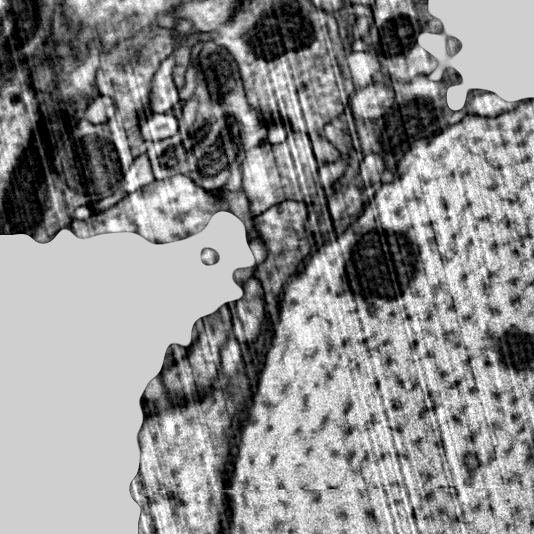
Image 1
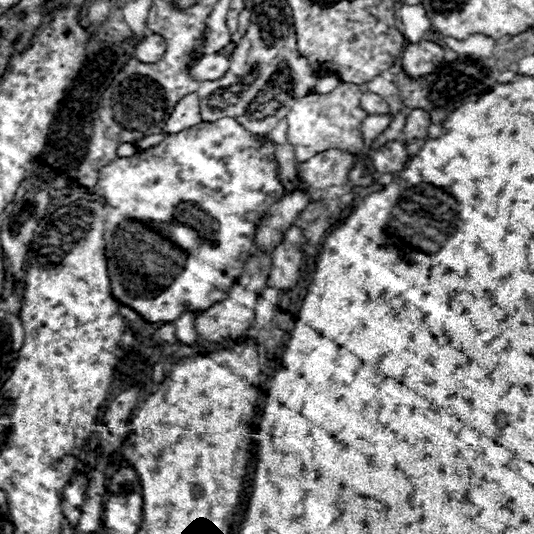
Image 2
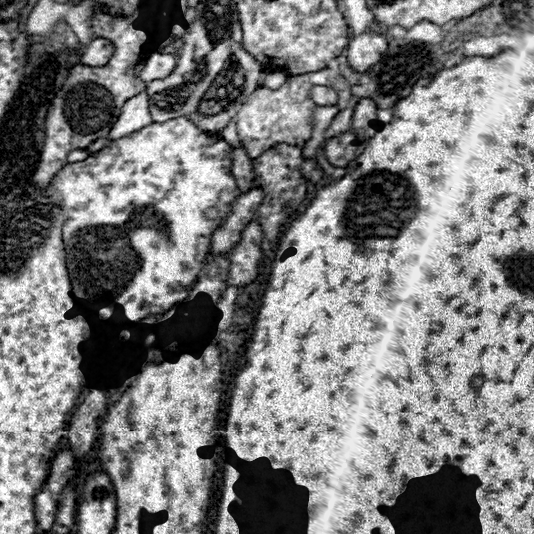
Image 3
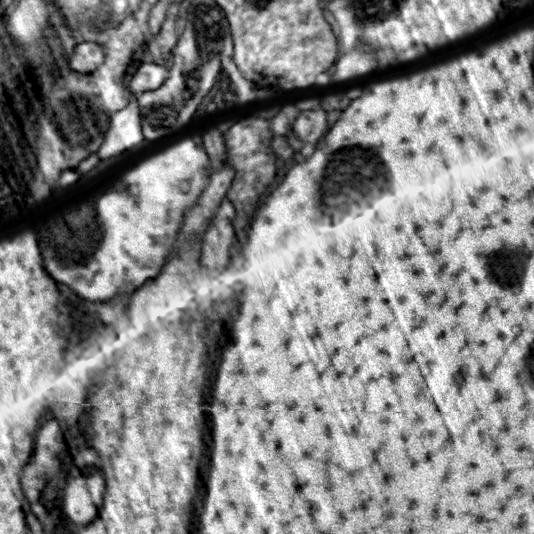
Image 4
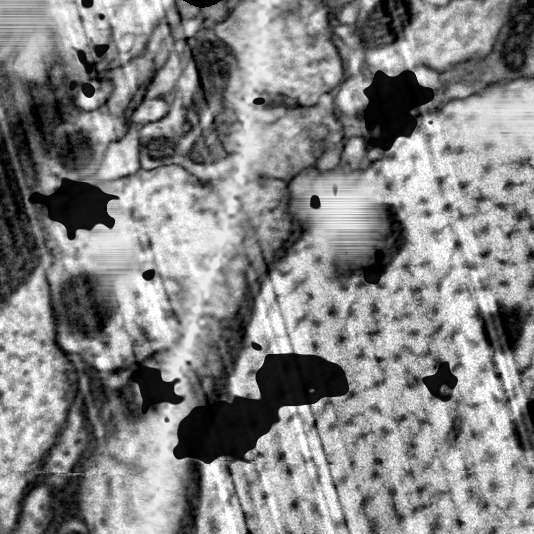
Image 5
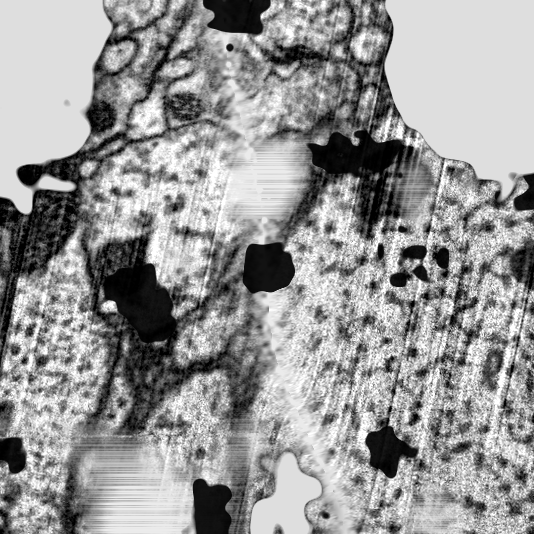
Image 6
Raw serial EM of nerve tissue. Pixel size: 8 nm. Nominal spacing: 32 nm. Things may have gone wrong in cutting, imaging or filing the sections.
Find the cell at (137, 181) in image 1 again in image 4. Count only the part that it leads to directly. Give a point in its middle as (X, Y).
(125, 129)

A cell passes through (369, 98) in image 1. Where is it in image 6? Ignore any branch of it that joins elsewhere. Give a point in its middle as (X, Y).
(370, 44)

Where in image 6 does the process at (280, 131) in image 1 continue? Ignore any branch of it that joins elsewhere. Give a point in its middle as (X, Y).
(284, 69)

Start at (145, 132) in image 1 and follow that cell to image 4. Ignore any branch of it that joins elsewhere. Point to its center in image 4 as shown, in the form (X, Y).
(151, 77)

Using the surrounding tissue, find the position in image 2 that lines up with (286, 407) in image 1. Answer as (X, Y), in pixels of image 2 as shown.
(319, 355)

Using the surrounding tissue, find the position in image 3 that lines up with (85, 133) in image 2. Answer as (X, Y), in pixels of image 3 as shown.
(36, 140)

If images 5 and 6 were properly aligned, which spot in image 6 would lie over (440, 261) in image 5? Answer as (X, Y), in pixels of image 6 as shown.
(464, 200)

